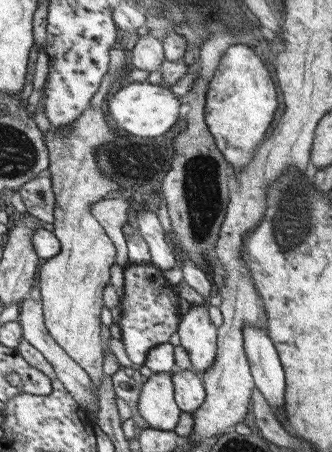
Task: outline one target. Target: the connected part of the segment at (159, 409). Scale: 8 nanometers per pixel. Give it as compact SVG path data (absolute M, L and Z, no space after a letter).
M153 373L141 387L138 413L150 428L173 431L179 422L182 411L175 402L172 374Z

